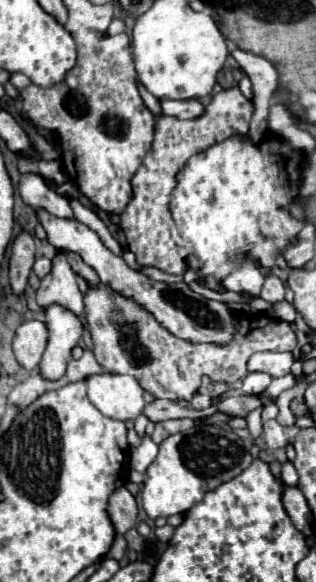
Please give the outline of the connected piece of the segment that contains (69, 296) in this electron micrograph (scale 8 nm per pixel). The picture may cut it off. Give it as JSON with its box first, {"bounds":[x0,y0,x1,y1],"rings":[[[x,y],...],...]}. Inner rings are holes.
{"bounds":[37,255,83,317],"rings":[[[63,255],[53,259],[51,273],[41,279],[41,287],[37,289],[37,305],[41,309],[47,309],[53,303],[73,311],[77,317],[83,313],[83,295],[77,287],[77,277]]]}

